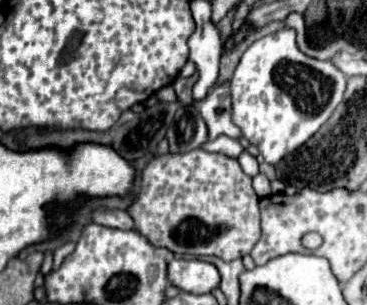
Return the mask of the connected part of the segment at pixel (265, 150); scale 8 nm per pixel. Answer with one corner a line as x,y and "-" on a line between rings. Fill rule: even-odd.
279,29
271,35
265,35
249,45
243,53
233,77
231,77
231,97
233,97
233,121
243,131
247,141
259,147
267,163
279,163
285,155
299,149
309,137
313,137
319,127
331,117
335,107
343,99
347,77
341,73
335,63
309,57
299,51
295,41
295,29

